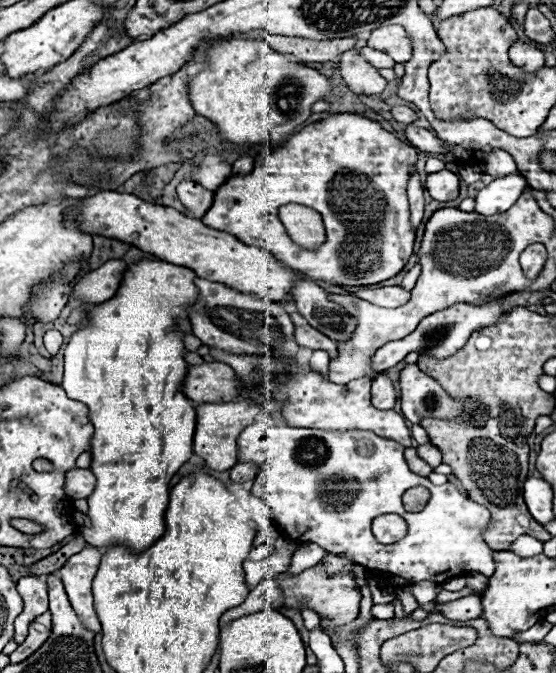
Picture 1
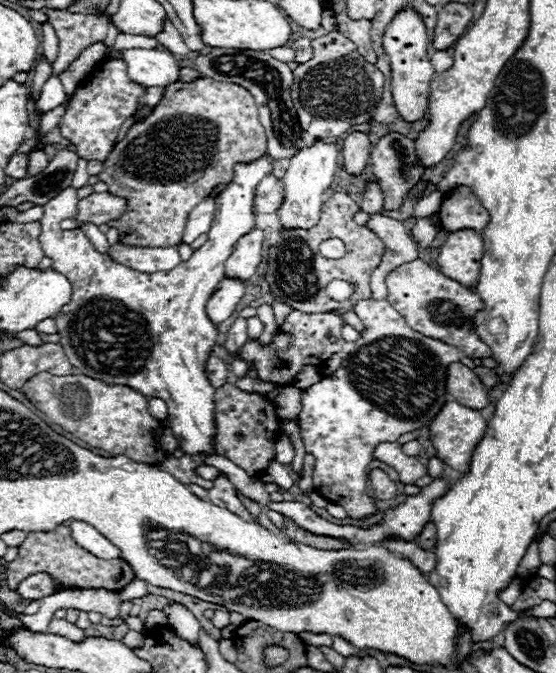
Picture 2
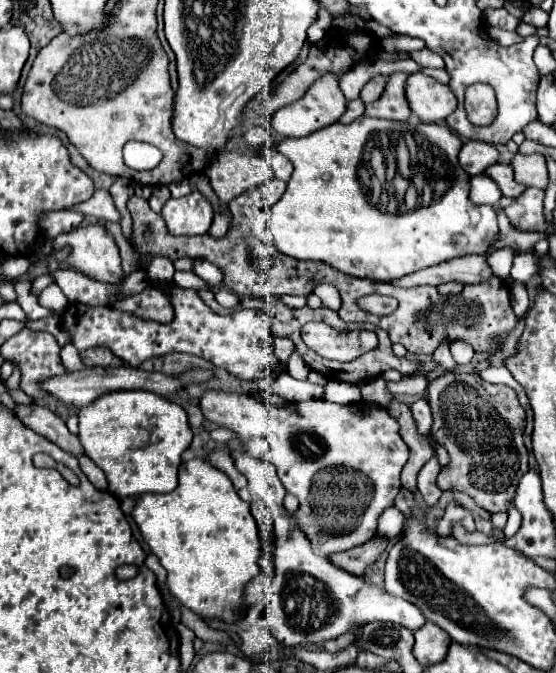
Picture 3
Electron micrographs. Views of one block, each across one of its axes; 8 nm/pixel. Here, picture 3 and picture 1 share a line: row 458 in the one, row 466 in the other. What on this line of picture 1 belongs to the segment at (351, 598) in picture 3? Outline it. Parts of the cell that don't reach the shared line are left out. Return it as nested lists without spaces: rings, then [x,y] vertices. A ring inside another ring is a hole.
[[[238,462],[232,470],[230,470],[230,480],[234,482],[244,482],[244,480],[252,480],[258,476],[258,466],[254,462]]]

